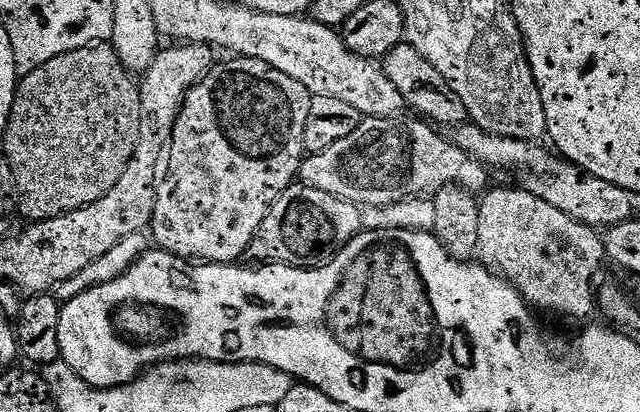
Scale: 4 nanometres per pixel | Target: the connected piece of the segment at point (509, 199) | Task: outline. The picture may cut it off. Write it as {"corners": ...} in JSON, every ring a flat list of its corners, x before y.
{"corners":[[520,187,490,188,479,201,477,253,480,264,492,269,496,276,505,278,521,294,526,305,534,310,542,314,558,313,561,317,589,317,593,309,595,313,597,276,601,268,607,265,602,234,590,225,571,219,571,215,563,215,563,211,559,211,559,207,551,207,547,199,539,199,539,195]]}

